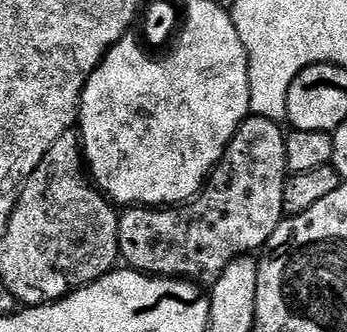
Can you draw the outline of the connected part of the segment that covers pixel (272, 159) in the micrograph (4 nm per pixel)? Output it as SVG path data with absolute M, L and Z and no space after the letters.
M248 115L241 123L241 127L233 135L233 139L229 143L229 147L223 153L223 160L215 166L209 180L204 184L202 193L198 197L194 197L192 201L188 201L181 205L172 205L170 207L127 207L122 210L119 218L119 256L130 268L138 269L141 273L149 273L156 277L174 277L184 281L193 281L196 283L214 283L221 275L221 271L225 271L225 267L229 267L231 261L235 261L238 257L246 257L254 254L254 249L262 250L266 246L267 241L273 235L273 231L277 231L279 224L283 222L285 216L283 212L283 200L285 199L285 183L289 176L287 160L285 159L285 143L287 142L287 133L284 126L277 121L270 121L264 117Z

